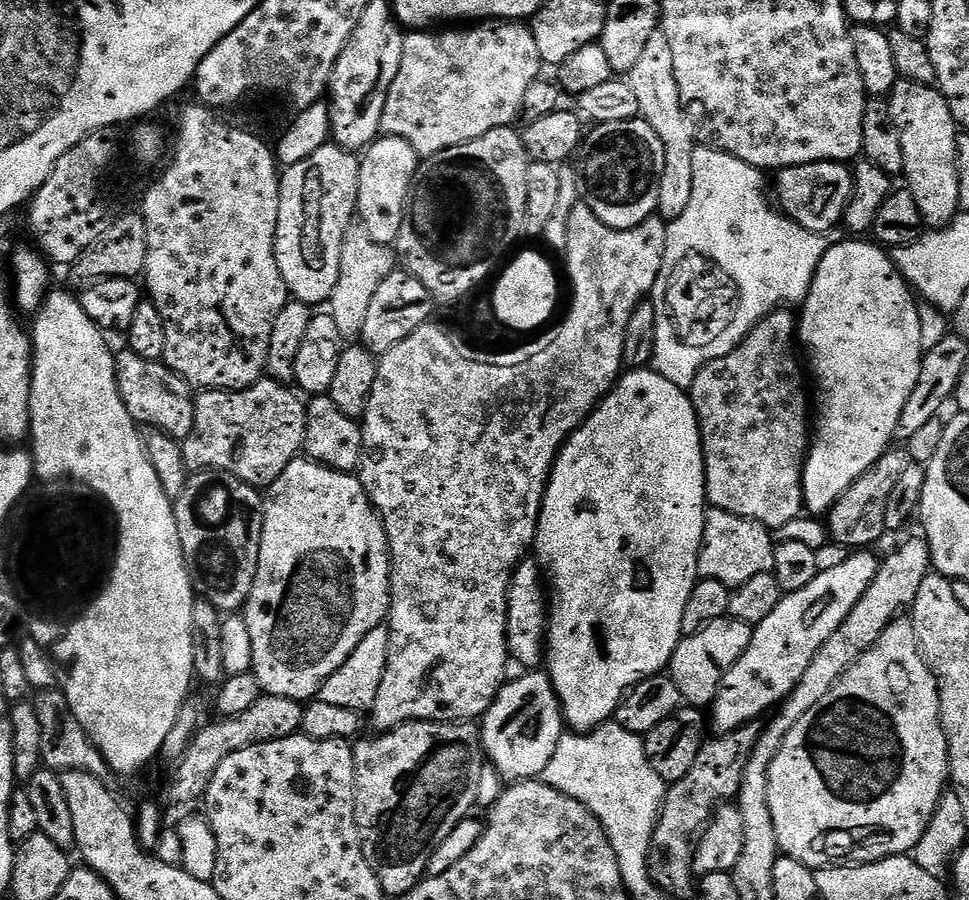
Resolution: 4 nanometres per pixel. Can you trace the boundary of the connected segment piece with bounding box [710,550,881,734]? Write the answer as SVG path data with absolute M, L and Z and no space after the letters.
M872 550L853 551L842 566L819 572L814 582L802 586L802 590L786 592L770 615L753 627L750 646L746 646L742 658L738 658L738 662L724 675L720 691L710 705L713 733L738 730L744 724L759 721L763 712L771 713L783 704L802 674L806 674L806 666L814 662L814 654L830 642L830 634L846 622L846 614L850 614L862 594L870 590L870 582L874 582L874 574L878 574L881 566L874 553Z

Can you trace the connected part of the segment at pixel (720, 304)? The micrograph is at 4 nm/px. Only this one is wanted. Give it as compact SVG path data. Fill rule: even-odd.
M697 146L694 150L694 190L690 194L690 202L686 205L682 218L668 224L662 270L650 293L650 302L656 315L652 364L655 371L660 372L662 378L674 382L674 386L685 390L691 389L692 379L696 377L698 370L714 362L714 358L730 354L730 350L734 350L743 342L746 334L750 334L752 327L761 318L769 316L781 306L803 305L814 282L814 274L822 258L828 253L830 240L827 235L806 230L774 207L769 193L768 196L764 193L764 176L765 173L761 169L750 166L734 158L729 152L720 151L719 148ZM680 278L684 278L690 284L714 284L712 296L688 296L690 300L696 300L698 306L704 304L704 318L722 318L722 316L732 318L732 326L728 328L728 332L722 334L712 346L704 350L680 346L674 340L672 328L668 324L668 320L674 320L674 314L670 318L664 318L664 306L662 306L664 288L666 284L676 284Z

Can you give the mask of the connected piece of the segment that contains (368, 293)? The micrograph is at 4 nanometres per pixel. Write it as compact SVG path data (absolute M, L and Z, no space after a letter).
M362 226L353 227L347 232L342 242L342 258L338 262L338 282L334 282L334 290L326 301L327 315L334 318L338 334L343 340L352 342L360 337L374 293L378 291L378 286L382 286L382 281L390 278L390 274L397 271L397 268L397 253L389 245L374 242L374 238L370 238L370 234Z

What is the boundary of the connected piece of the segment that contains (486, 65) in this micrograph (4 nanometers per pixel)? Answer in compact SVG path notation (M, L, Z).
M480 22L475 26L468 26L465 32L444 32L441 36L435 36L432 30L412 30L404 37L404 49L402 50L402 66L398 66L398 74L394 74L394 82L390 86L390 94L386 94L386 110L382 110L382 122L380 131L383 135L402 138L414 146L417 157L427 158L438 154L442 150L450 150L454 146L462 146L466 142L474 142L474 138L482 138L482 134L490 134L495 128L507 128L515 125L520 116L522 98L526 90L535 80L541 79L542 61L538 54L538 42L534 42L534 34L531 27L524 22Z

